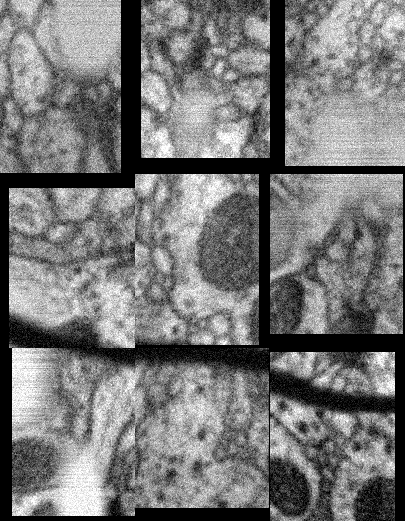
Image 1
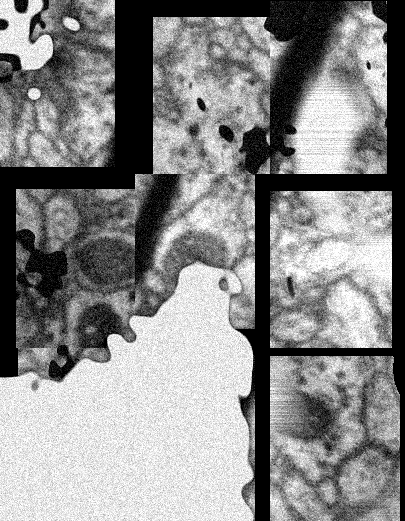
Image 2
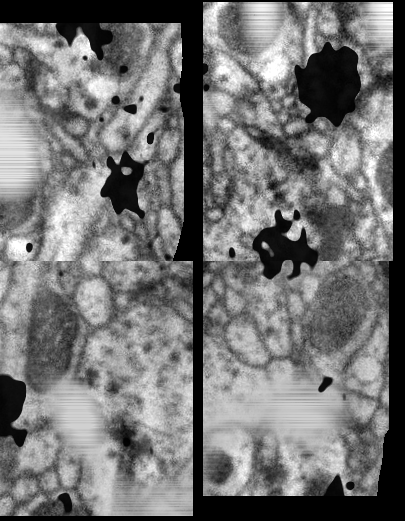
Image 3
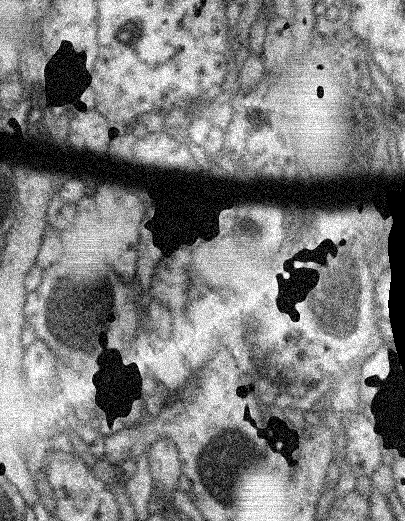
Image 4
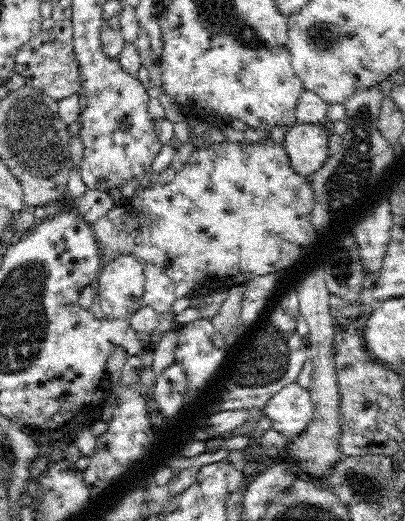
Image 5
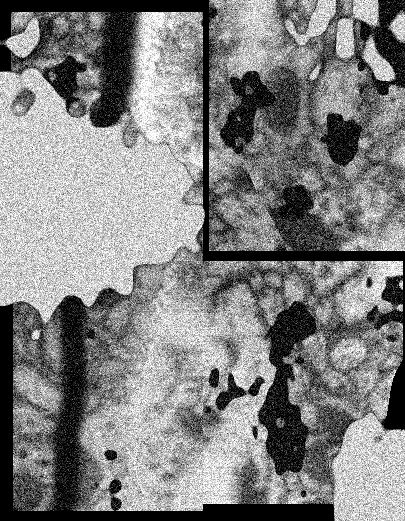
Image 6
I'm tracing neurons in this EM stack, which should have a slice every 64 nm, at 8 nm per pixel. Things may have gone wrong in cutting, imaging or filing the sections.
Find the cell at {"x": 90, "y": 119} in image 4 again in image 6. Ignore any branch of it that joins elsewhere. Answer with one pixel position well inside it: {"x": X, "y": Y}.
{"x": 245, "y": 61}

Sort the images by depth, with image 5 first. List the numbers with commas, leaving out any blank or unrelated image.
5, 4, 3, 6, 2, 1

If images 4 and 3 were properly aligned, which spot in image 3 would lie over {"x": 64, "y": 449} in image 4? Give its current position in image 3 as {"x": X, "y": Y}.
{"x": 249, "y": 137}

